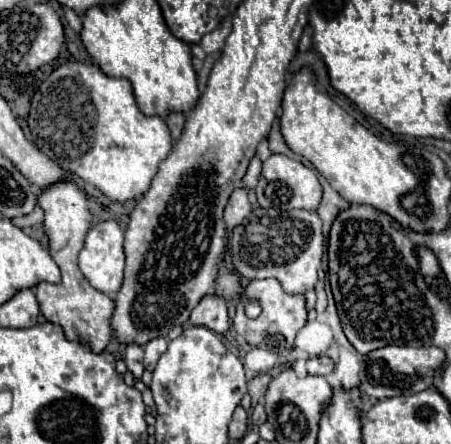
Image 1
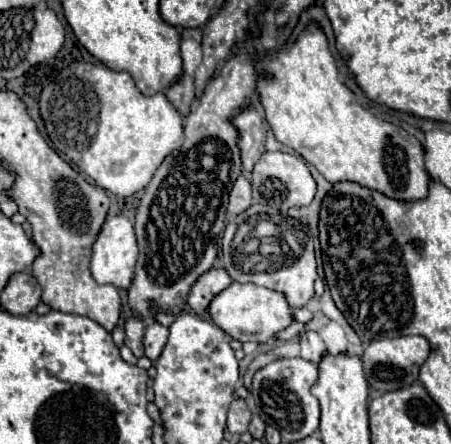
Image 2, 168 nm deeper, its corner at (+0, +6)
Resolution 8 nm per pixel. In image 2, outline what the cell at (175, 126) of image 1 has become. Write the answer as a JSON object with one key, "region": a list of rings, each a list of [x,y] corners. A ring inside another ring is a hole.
{"region":[[[183,76],[177,84],[173,84],[169,90],[165,90],[165,96],[181,116],[187,116],[189,108],[191,108],[191,102],[195,100],[193,80],[189,76]]]}

